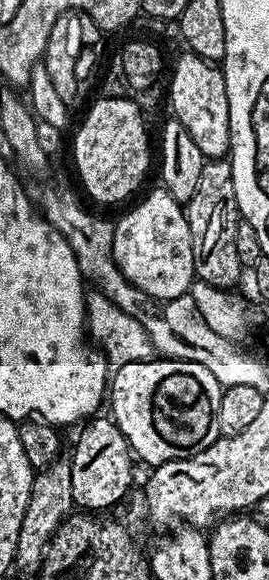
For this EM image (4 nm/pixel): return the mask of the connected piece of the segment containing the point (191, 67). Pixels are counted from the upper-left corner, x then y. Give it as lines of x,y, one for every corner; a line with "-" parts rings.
182,52
170,74
170,106
174,109
171,110
173,117
184,124
184,128
188,128
188,136
192,136
196,148
200,148
207,160
229,155
228,88
221,69
215,63
206,62
195,54

